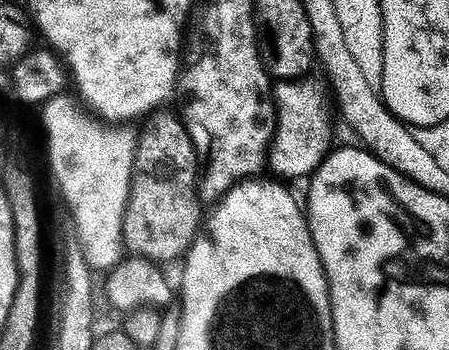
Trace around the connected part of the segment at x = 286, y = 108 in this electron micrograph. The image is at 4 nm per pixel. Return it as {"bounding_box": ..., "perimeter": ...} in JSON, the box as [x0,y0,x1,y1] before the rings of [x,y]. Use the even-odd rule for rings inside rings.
{"bounding_box":[269,77,334,180],"perimeter":[[[314,77],[281,83],[276,90],[278,125],[269,153],[269,167],[284,180],[311,177],[327,160],[334,146],[334,112],[331,108],[334,102],[333,99],[332,102],[330,100],[332,94],[326,82],[325,85]]]}

